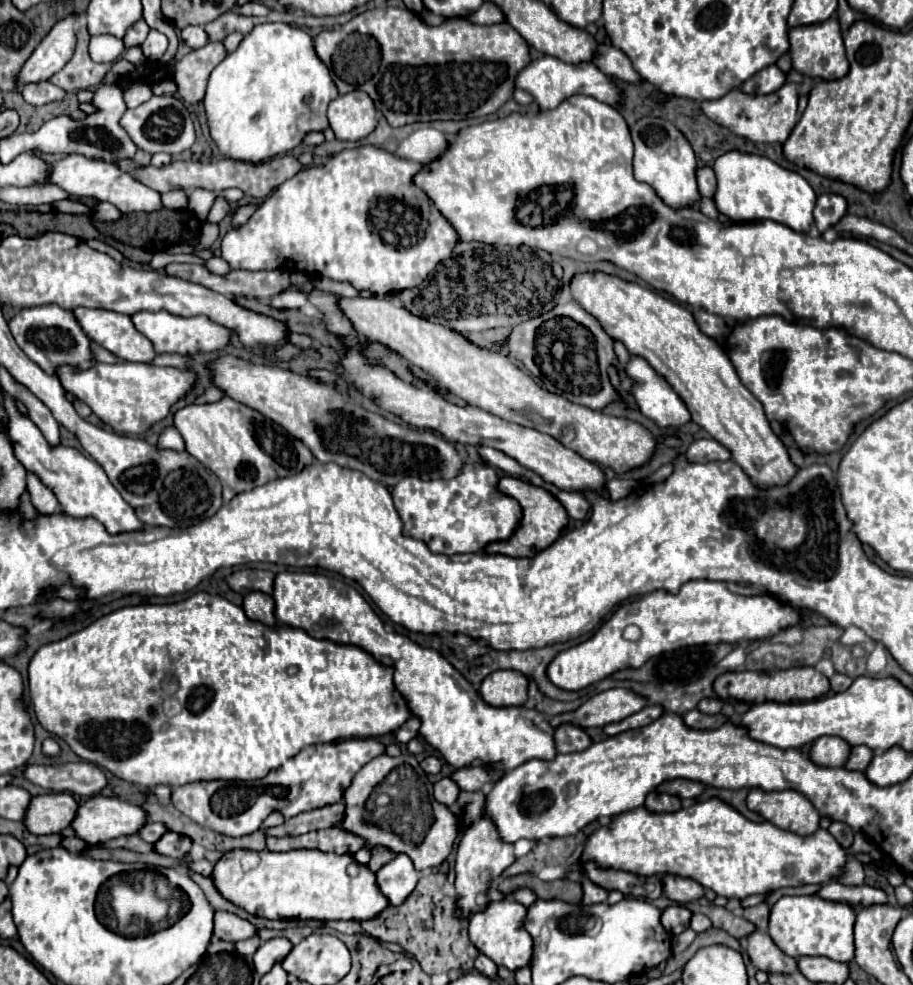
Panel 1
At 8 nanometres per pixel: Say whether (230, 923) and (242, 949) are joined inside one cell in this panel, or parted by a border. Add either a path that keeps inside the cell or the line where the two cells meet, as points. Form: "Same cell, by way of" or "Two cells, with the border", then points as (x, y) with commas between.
Two cells, with the border (236, 943), (242, 940), (247, 940), (248, 938), (253, 938), (254, 936), (259, 936)

